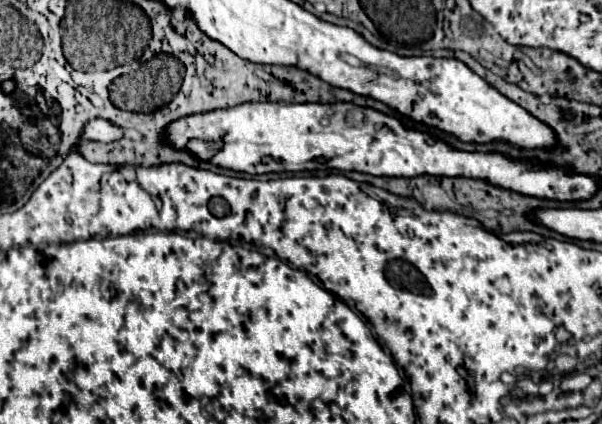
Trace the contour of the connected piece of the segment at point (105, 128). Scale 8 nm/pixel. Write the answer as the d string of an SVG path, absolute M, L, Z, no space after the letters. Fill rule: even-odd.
M96 118L90 120L84 127L84 138L88 140L100 140L100 142L112 142L122 138L122 130L118 126L114 126L108 120Z

